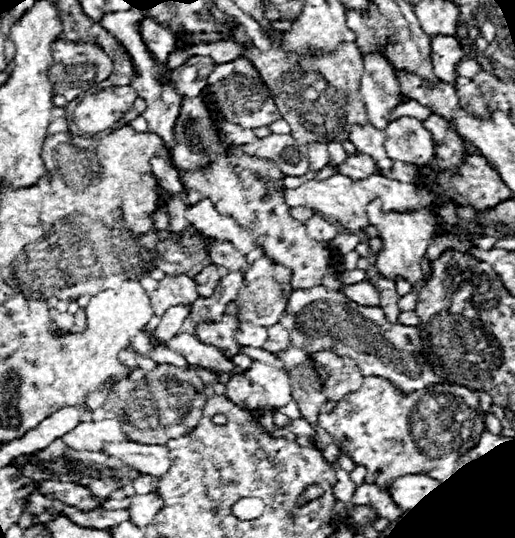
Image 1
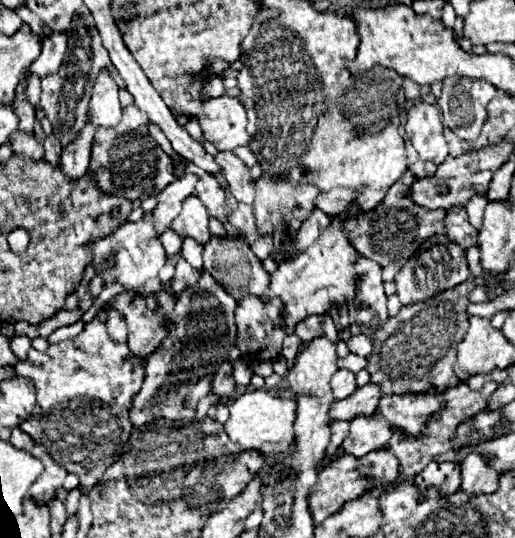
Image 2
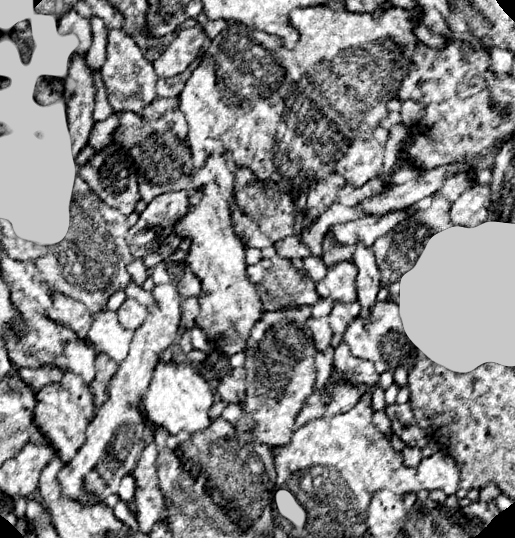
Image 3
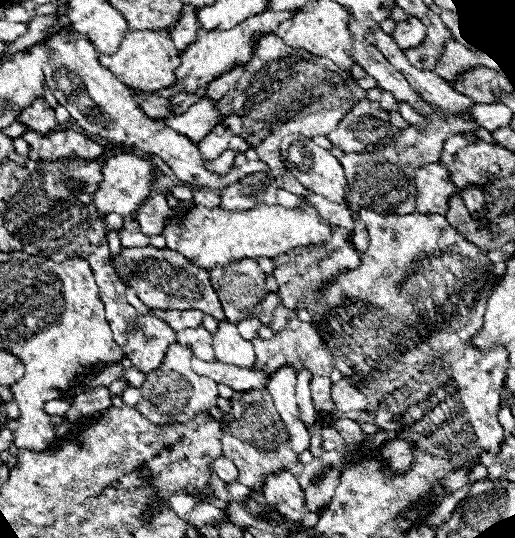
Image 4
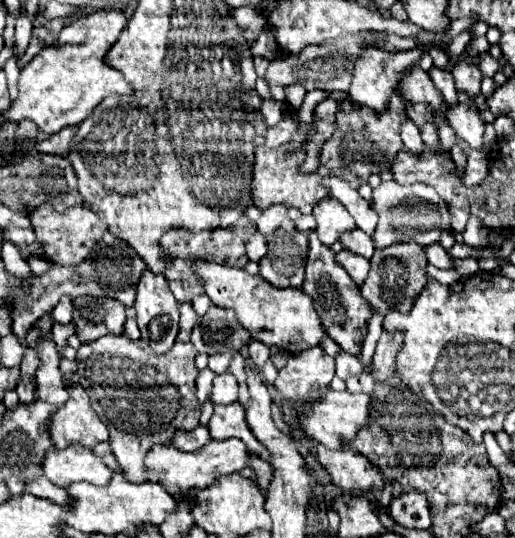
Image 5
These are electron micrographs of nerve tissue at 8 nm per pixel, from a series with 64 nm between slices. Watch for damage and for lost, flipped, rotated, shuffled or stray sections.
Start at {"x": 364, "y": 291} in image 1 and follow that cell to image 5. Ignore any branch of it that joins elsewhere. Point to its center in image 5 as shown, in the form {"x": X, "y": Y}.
{"x": 347, "y": 366}

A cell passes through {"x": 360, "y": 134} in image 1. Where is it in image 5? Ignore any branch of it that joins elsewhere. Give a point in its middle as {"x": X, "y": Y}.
{"x": 229, "y": 422}

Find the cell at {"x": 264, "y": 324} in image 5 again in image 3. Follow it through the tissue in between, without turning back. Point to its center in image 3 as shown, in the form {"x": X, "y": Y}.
{"x": 230, "y": 303}

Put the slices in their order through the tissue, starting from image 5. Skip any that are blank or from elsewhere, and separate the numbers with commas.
5, 4, 3, 2, 1

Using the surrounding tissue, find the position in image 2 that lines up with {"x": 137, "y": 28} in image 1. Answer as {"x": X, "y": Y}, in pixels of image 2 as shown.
{"x": 506, "y": 174}

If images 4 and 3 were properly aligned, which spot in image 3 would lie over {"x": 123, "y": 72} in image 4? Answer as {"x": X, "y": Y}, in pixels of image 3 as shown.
{"x": 75, "y": 432}

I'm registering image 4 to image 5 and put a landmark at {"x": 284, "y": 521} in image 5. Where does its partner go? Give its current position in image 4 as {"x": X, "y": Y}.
{"x": 95, "y": 74}

